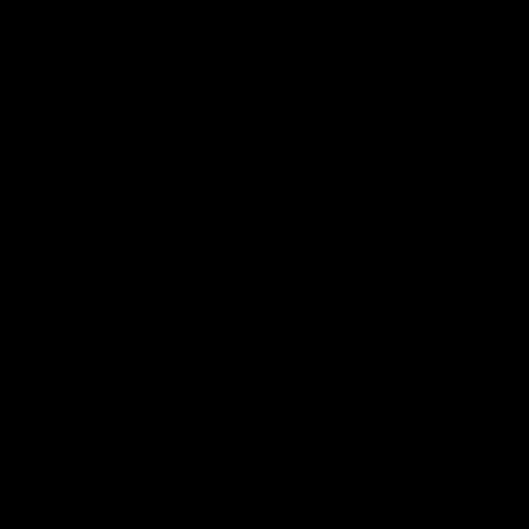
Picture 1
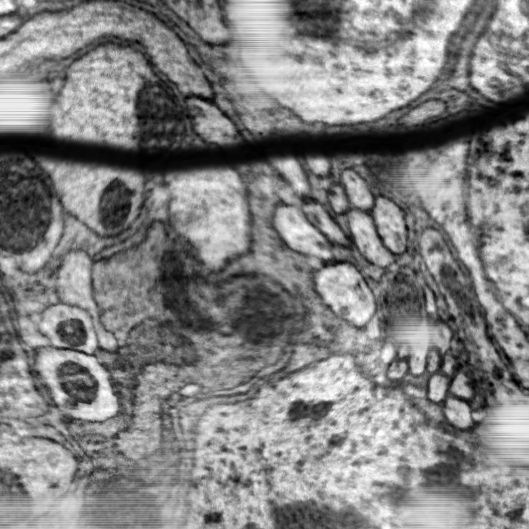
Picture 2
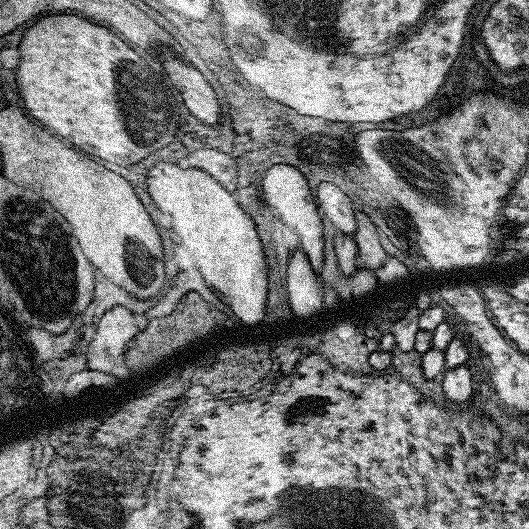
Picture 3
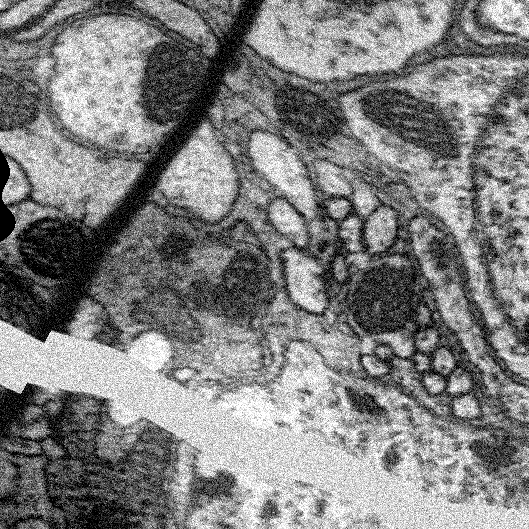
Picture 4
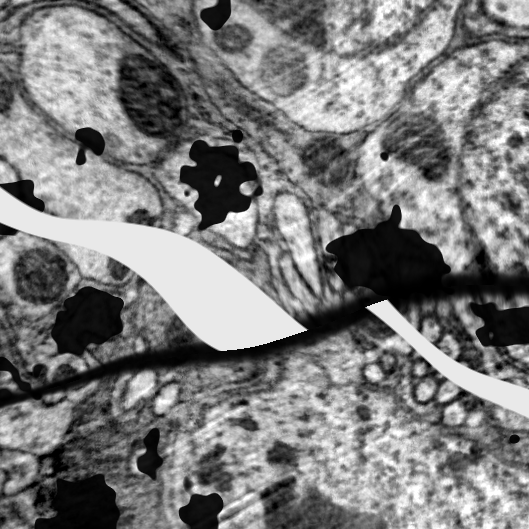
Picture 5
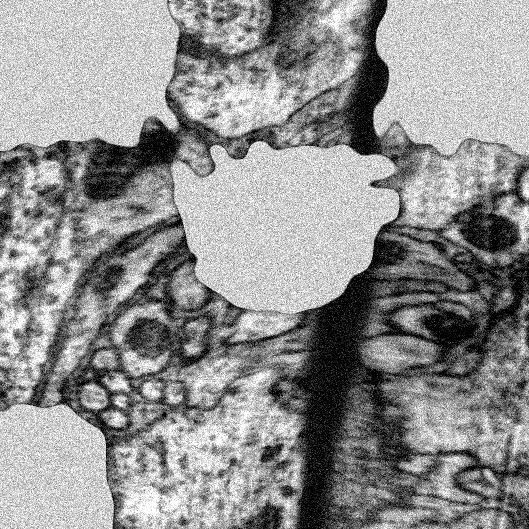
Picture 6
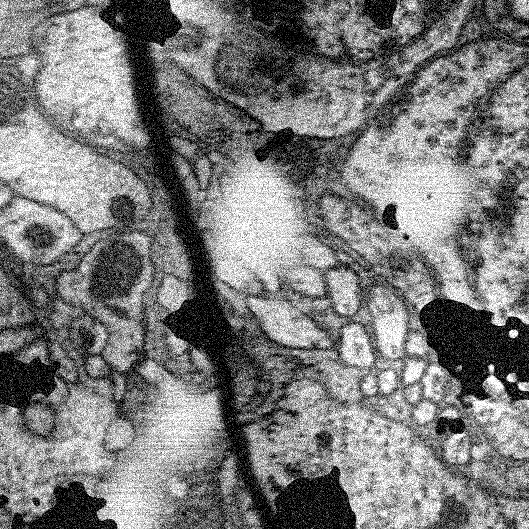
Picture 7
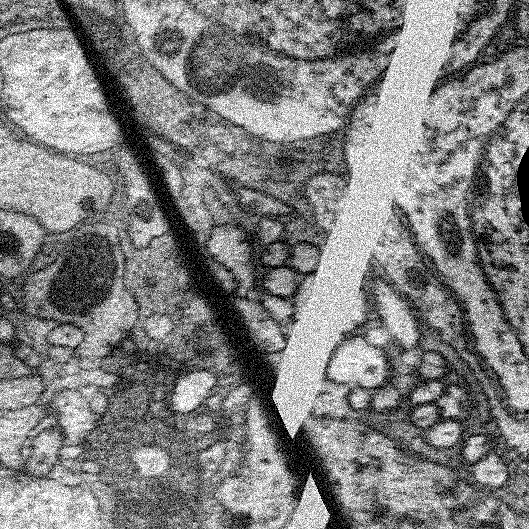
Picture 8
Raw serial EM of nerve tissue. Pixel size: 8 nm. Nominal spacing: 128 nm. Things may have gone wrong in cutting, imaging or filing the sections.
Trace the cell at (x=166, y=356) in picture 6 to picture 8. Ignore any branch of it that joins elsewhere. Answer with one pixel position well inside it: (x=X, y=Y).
(x=395, y=312)

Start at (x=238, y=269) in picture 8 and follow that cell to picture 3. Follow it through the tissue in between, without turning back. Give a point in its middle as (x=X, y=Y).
(x=286, y=188)

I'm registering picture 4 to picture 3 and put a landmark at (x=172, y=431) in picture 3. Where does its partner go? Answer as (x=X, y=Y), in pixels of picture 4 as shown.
(x=173, y=459)

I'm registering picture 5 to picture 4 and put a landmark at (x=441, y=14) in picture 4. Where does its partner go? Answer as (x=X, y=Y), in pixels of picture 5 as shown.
(x=439, y=23)

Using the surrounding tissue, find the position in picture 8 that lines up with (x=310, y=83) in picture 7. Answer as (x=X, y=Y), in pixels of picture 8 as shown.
(x=274, y=78)

